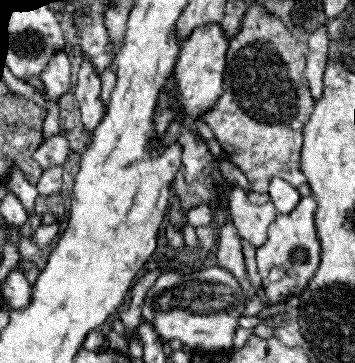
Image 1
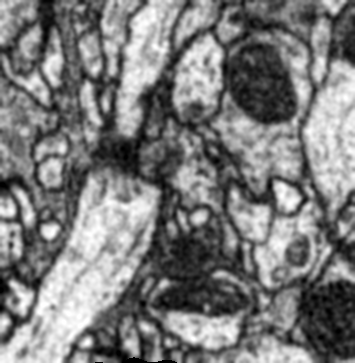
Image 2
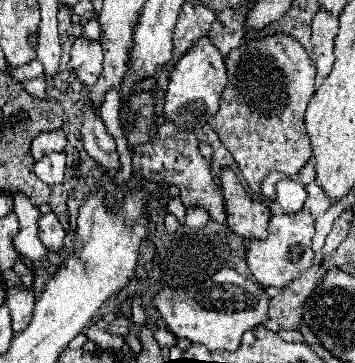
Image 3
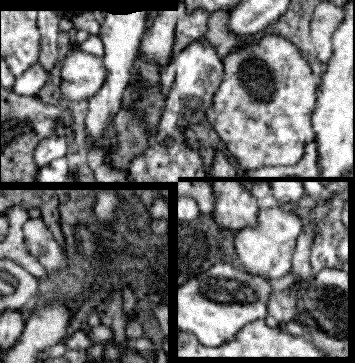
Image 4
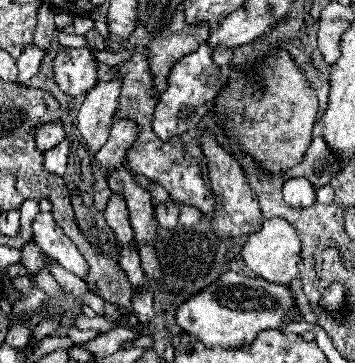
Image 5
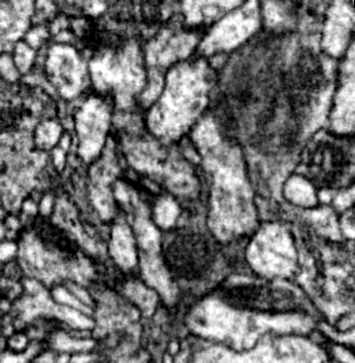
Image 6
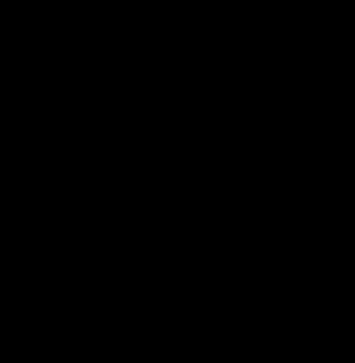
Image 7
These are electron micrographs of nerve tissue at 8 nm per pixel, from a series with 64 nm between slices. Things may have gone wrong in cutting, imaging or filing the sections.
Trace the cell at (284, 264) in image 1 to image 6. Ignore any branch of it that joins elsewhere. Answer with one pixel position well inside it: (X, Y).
(272, 254)

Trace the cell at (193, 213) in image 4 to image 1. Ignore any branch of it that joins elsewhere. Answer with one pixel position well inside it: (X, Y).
(200, 216)

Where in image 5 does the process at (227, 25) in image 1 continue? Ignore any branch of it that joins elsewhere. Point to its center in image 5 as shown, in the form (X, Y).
(223, 56)

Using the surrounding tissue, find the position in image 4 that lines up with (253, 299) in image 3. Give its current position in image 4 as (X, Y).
(246, 292)

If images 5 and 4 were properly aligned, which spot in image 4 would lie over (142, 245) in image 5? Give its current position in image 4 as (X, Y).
(132, 253)

